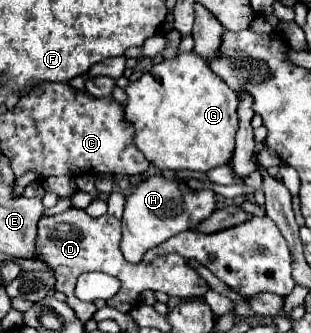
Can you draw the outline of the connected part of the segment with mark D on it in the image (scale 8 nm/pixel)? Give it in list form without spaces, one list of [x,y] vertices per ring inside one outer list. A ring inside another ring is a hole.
[[[69,208],[67,212],[55,214],[55,216],[43,216],[39,220],[39,234],[37,234],[37,248],[43,250],[43,262],[47,262],[55,272],[59,280],[59,290],[65,292],[67,304],[75,306],[75,282],[81,272],[105,272],[115,276],[121,282],[119,292],[107,300],[111,308],[117,308],[119,312],[131,312],[137,304],[137,296],[143,290],[161,290],[169,296],[179,298],[191,298],[191,296],[203,296],[207,292],[207,282],[187,266],[187,260],[183,256],[163,256],[153,264],[131,264],[121,254],[121,220],[115,216],[99,216],[91,218],[85,210]]]

